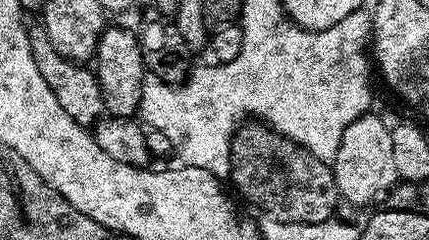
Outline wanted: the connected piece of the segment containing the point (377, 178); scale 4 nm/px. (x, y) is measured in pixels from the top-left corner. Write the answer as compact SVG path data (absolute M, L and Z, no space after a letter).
M366 115L357 117L347 127L343 135L337 154L333 156L331 168L335 175L337 191L342 202L349 205L373 205L377 200L388 198L393 191L393 186L398 184L399 178L395 171L395 154L394 148L391 147L391 128L381 117Z

